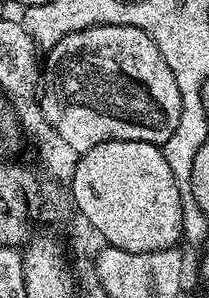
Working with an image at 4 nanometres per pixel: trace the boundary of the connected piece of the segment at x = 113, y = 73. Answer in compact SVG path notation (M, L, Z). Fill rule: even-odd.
M96 25L59 39L48 53L49 58L43 61L43 80L39 85L42 113L47 123L77 153L83 154L96 144L121 140L137 140L161 147L175 135L181 114L179 83L175 83L175 75L171 67L167 67L167 59L163 59L159 47L155 47L139 27Z

